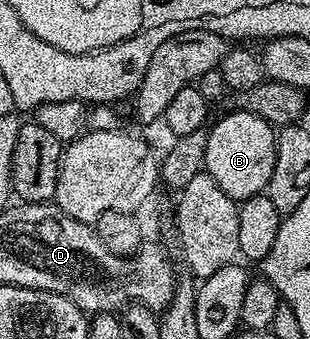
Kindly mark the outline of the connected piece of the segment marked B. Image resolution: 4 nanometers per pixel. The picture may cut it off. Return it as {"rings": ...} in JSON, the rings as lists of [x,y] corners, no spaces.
{"rings":[[[238,108],[233,112],[234,114],[219,119],[213,127],[208,127],[203,170],[213,177],[223,192],[227,192],[227,196],[244,200],[268,191],[271,172],[275,172],[277,135],[267,119]]]}

